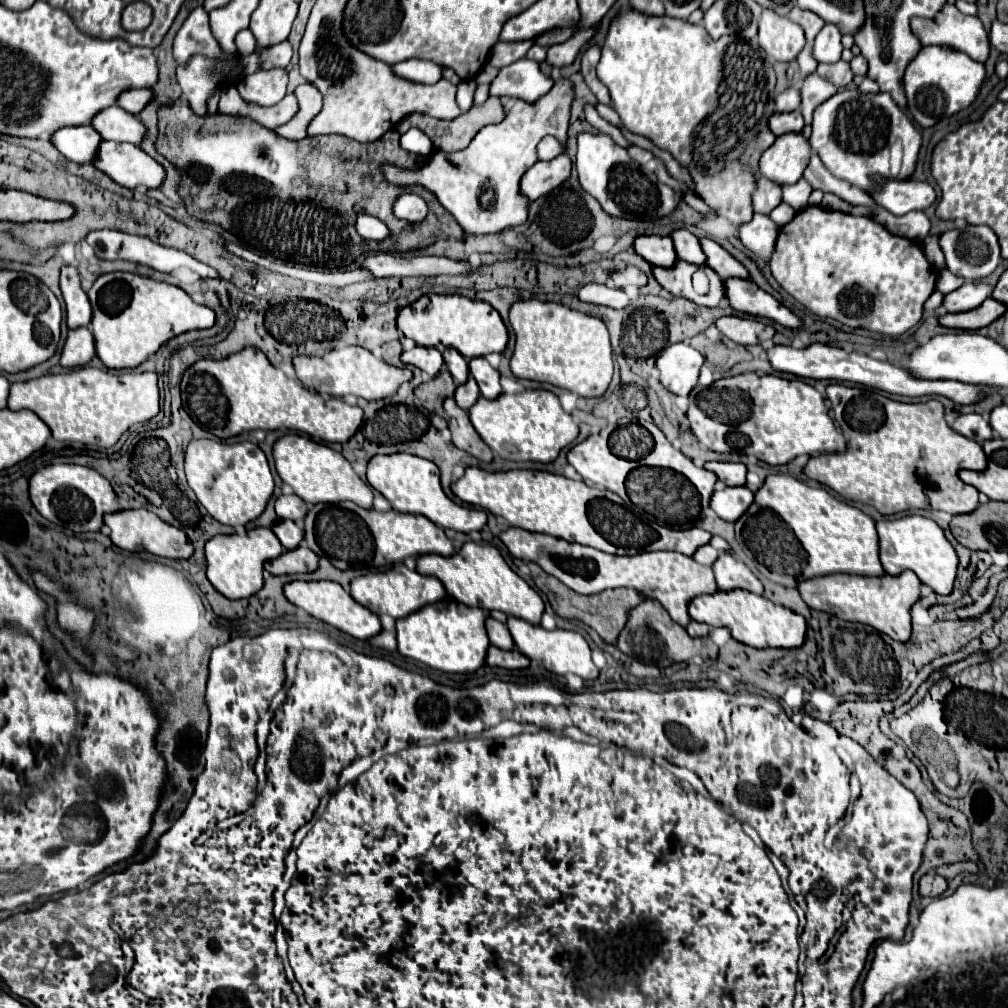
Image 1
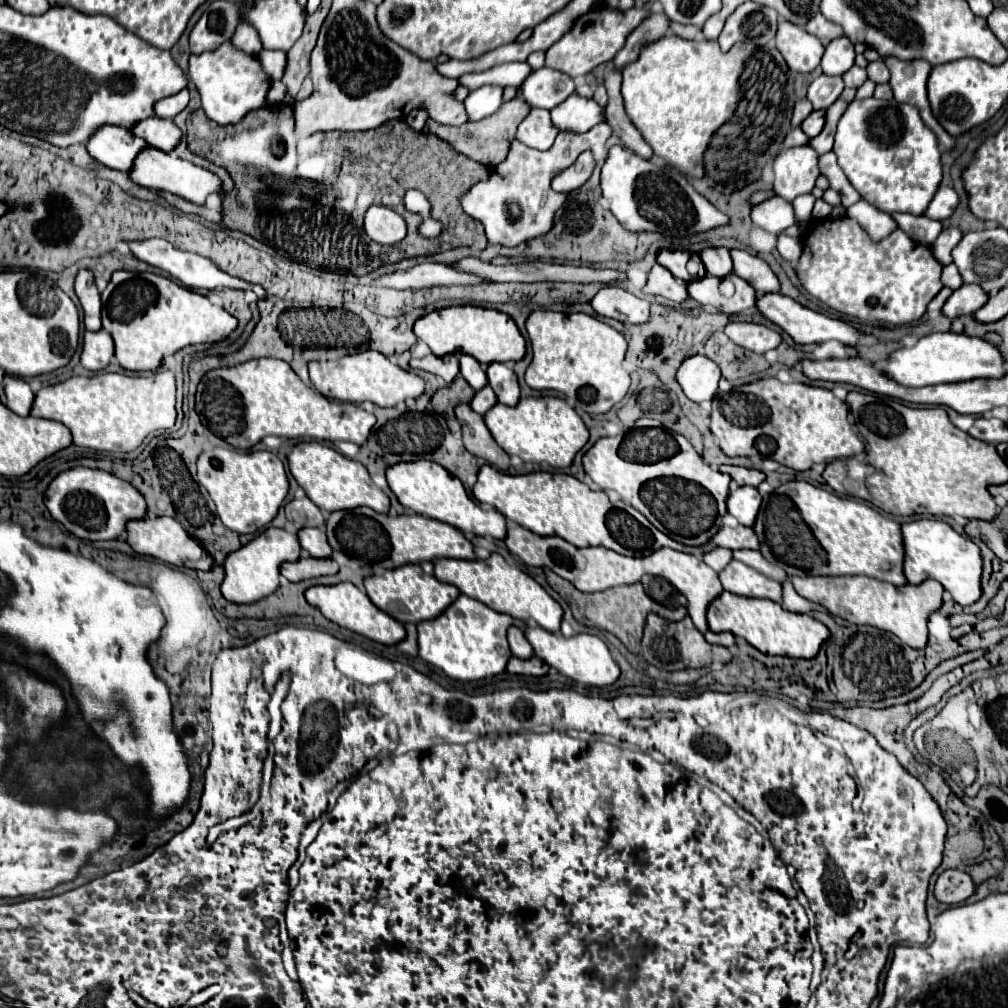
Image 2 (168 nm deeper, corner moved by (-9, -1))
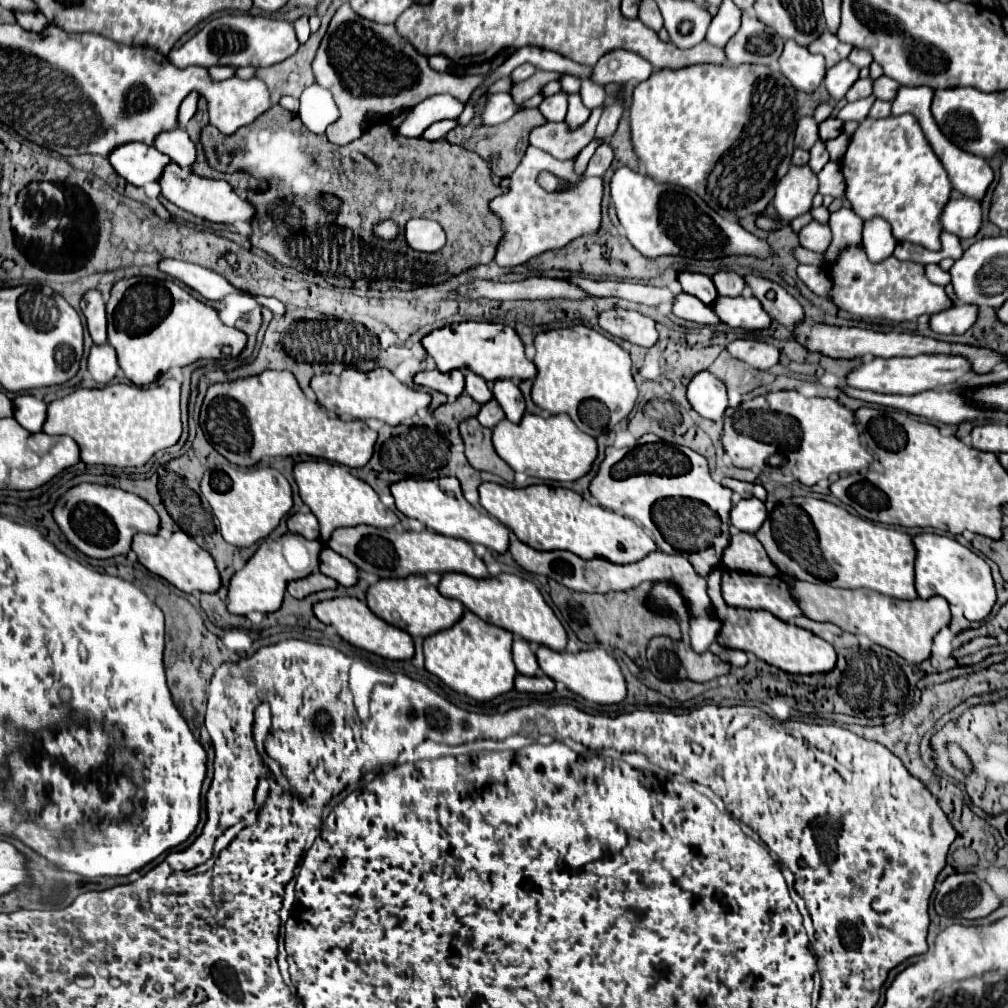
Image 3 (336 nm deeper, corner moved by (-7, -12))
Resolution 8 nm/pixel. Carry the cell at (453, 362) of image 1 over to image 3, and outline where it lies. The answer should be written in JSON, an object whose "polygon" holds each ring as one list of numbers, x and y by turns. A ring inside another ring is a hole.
{"polygon":[[468,372,466,374,466,392,478,402,478,404,486,404,488,400,492,400,492,390,488,388,488,382,474,374,474,372]]}

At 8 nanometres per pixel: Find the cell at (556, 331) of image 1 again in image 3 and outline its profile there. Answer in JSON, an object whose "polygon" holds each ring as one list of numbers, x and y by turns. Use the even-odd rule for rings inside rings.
{"polygon":[[582,324,560,330,540,332,534,340,534,364,538,374,532,386,532,400,550,414,568,414,580,428,586,424,590,434,604,434,624,420,638,398,632,378,632,360,614,340]]}

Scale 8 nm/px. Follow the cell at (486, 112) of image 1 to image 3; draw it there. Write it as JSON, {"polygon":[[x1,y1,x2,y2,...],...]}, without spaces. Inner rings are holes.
{"polygon":[[522,108,518,110,508,122,504,124,498,124,498,126,480,126,480,128,474,128,472,124,468,126,456,126,454,130,450,130,446,134,446,140,452,142,452,144,460,144,468,150,474,150,478,156,482,156,484,160,488,160,488,156,492,156,492,152,500,152,500,172,494,172,494,176,498,178,508,178,516,166,522,162,522,156,526,154,526,148,528,148,528,134,536,128,536,126,542,126,546,124,548,120,542,116,542,112,538,108]]}

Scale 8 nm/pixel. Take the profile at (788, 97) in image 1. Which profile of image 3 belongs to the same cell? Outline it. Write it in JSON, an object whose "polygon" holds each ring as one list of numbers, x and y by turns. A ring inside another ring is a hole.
{"polygon":[[810,116,800,118,798,128,796,128,794,144,798,148,802,148,802,150,810,150,818,140,820,140,820,136,818,136,818,122,814,118,810,118]]}

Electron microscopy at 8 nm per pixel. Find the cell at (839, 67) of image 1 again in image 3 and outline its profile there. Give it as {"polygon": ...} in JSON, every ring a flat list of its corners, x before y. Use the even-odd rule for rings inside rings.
{"polygon":[[872,78,858,80,858,82,852,86,852,90,848,90,846,100,848,100,848,102,854,102,854,100,860,100,860,98,868,98,868,96,872,94,872,84,874,84]]}

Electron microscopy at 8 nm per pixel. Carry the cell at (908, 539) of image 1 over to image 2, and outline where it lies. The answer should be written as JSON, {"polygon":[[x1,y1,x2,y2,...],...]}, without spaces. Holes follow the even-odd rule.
{"polygon":[[916,519,902,525,902,541,904,541,904,575,908,583,918,585,924,579,936,579,946,591,950,591,954,601,960,605,972,605,980,597,982,559,980,549,970,538,958,535,944,521]]}

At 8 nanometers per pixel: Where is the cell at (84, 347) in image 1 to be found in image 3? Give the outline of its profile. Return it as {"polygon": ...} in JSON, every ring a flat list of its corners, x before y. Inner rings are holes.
{"polygon":[[110,344,92,346,90,356,88,356,88,372,100,384,108,384,116,376,118,360,116,360,116,352,112,350]]}

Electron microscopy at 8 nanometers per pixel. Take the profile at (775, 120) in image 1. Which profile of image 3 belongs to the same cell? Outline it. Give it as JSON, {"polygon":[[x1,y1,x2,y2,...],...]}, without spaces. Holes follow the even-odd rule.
{"polygon":[[826,118,822,124,820,124,820,138,822,140,830,140,830,138,836,138,842,134,842,120,840,118]]}

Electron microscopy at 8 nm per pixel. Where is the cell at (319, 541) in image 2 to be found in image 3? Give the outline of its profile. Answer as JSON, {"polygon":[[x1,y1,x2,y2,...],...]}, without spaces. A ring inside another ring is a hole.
{"polygon":[[324,548,320,554,320,572,334,578,342,586,356,586,358,582,358,568,330,548]]}

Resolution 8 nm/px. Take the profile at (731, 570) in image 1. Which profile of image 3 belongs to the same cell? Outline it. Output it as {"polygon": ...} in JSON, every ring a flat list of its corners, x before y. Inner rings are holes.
{"polygon":[[724,570,724,574,722,574,722,598,726,600,728,606,750,608,750,610,768,610,784,622,794,622,798,616,802,616,800,606,792,598,790,584,780,576,768,578,768,576,756,576,756,574,736,572,736,570]]}

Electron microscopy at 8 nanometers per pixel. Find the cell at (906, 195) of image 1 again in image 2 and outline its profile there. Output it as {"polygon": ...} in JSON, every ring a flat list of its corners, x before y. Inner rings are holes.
{"polygon":[[940,187,940,189,934,193,934,197,932,197,928,209,924,211,924,215,930,217,930,219,942,221,942,219,946,219,946,217,950,217,950,215,954,213,956,205,958,205,958,195,956,195,956,191,954,191,952,187]]}

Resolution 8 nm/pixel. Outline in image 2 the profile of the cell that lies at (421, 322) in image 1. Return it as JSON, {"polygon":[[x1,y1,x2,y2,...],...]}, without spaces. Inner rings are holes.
{"polygon":[[476,305,436,309,414,323,414,333,432,349,434,355,466,353,466,355,474,355,480,363,486,363,486,365,494,361,500,361,500,363,520,361,526,353,524,337,520,335,512,317,496,309,484,309]]}

